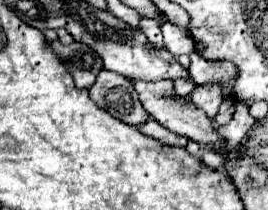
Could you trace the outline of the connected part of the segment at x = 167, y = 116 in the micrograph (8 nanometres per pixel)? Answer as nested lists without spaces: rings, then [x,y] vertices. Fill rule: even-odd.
[[[137,81],[133,83],[135,85],[135,91],[139,93],[139,99],[145,107],[145,111],[157,121],[161,123],[165,129],[177,133],[177,135],[183,135],[187,139],[193,139],[197,143],[207,143],[207,145],[213,145],[217,149],[223,149],[221,147],[221,139],[217,135],[217,131],[213,129],[209,117],[197,109],[191,101],[189,103],[175,103],[175,93],[173,93],[173,81],[151,81],[151,83],[145,83],[145,81]]]

